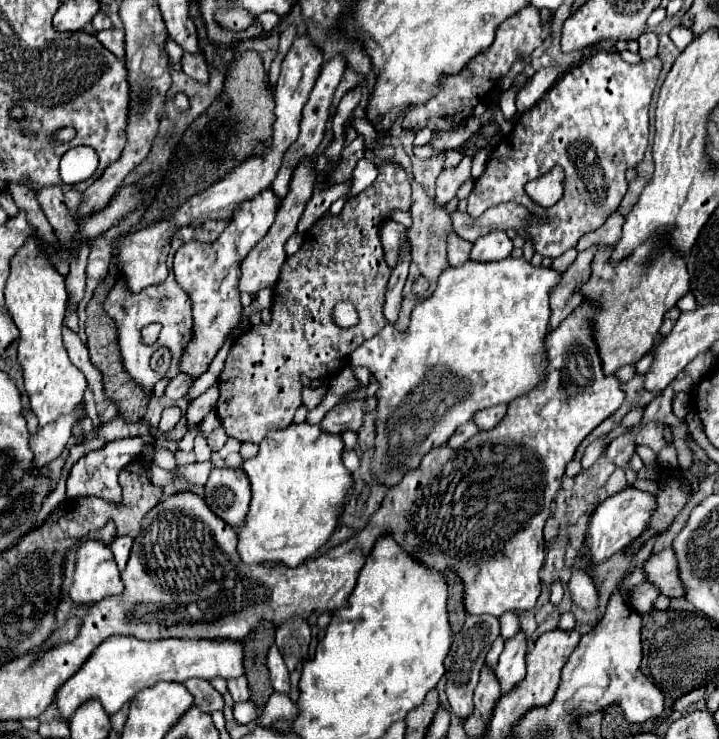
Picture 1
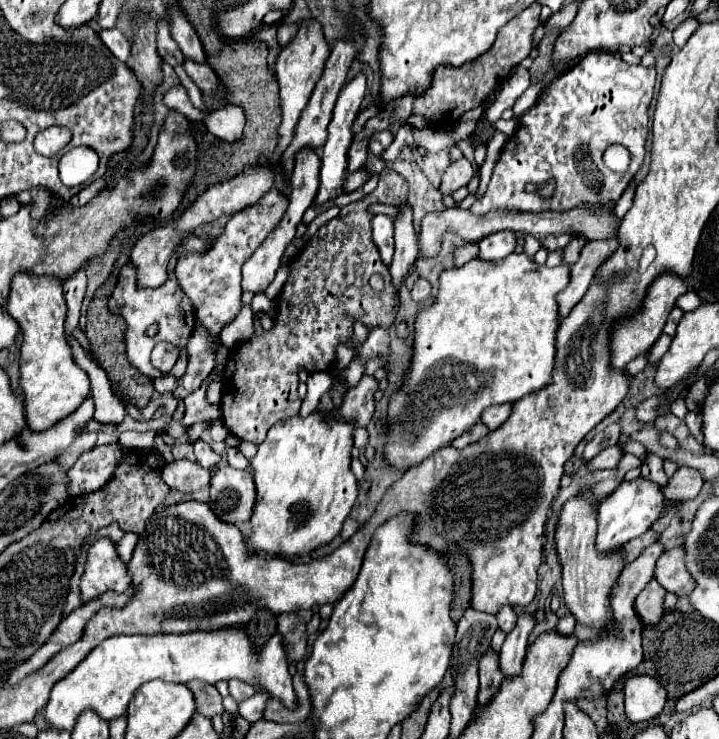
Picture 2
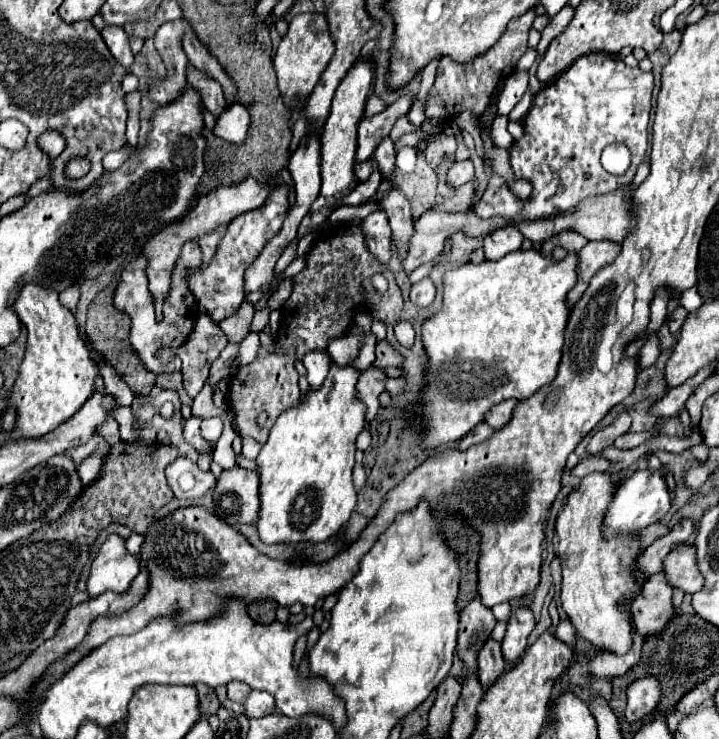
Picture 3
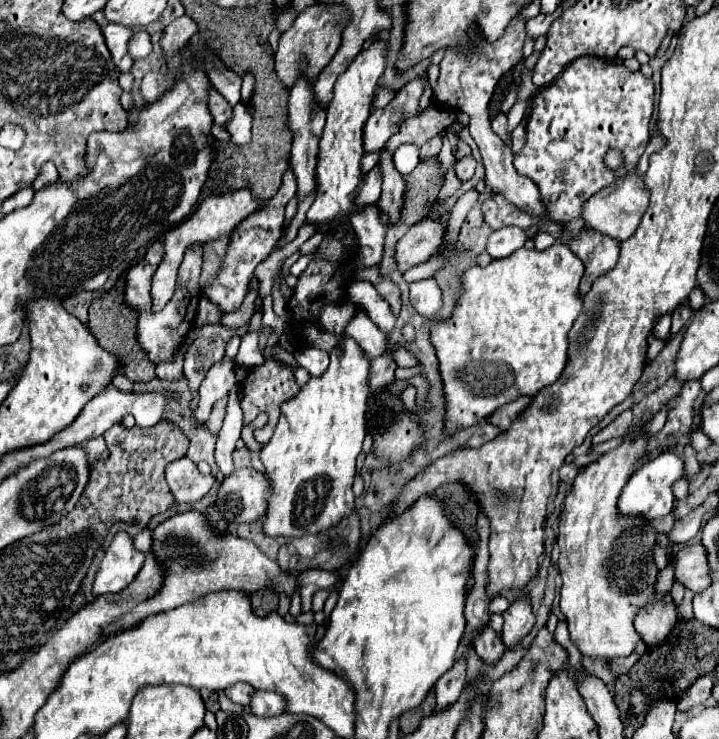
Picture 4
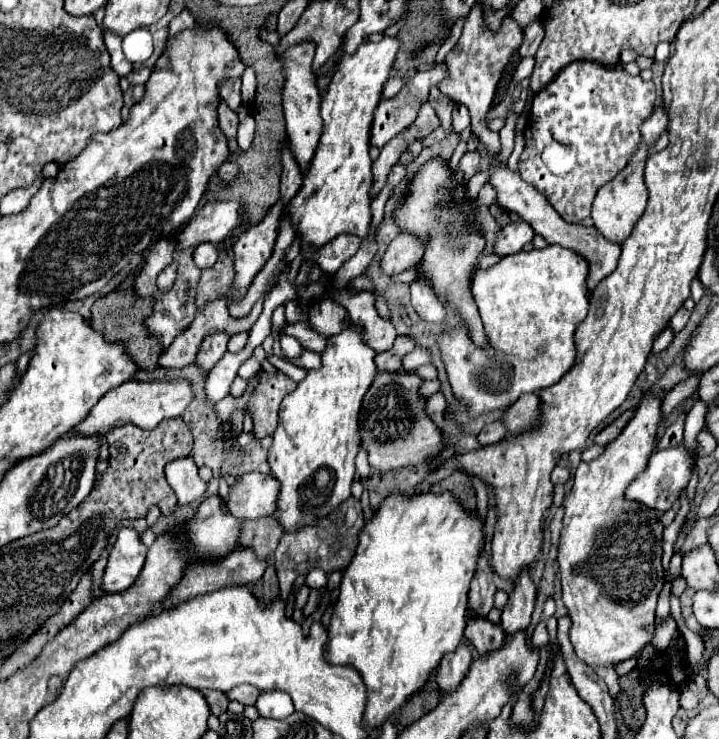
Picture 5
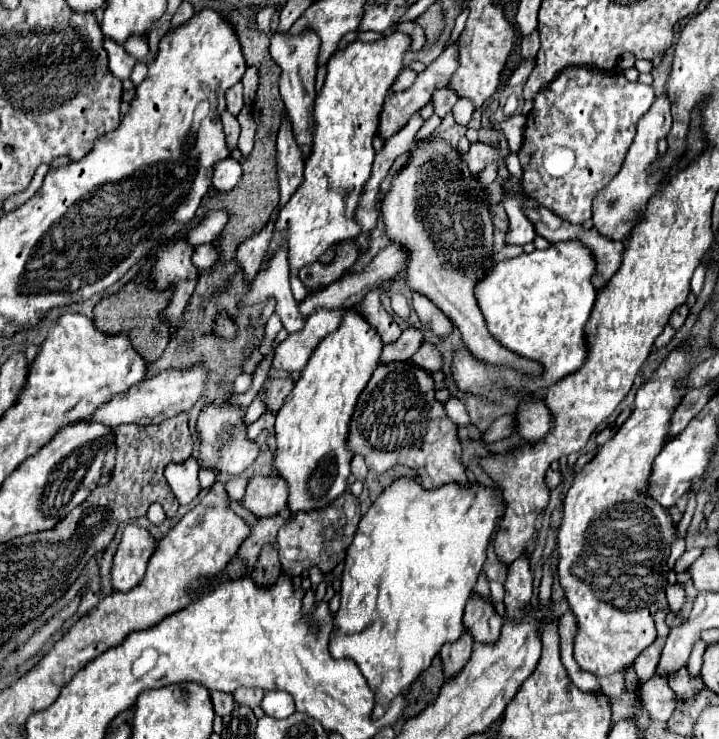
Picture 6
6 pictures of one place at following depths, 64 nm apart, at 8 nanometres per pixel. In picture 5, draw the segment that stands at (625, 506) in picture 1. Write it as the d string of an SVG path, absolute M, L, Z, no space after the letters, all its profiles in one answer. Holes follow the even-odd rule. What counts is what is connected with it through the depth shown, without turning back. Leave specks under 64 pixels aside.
M684 444L654 452L654 454L650 456L650 460L648 460L646 470L640 472L640 474L636 476L636 480L626 488L626 500L644 504L646 508L656 510L656 512L666 512L666 510L670 510L670 508L674 506L674 502L678 500L680 490L682 490L682 488L688 484L688 480L690 480L692 464L694 464L694 458L688 456Z

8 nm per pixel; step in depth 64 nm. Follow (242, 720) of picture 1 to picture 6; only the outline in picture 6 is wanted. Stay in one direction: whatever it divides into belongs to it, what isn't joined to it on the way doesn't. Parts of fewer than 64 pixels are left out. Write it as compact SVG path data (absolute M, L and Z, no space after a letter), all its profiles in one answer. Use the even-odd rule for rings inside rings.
M280 690L266 692L262 702L260 702L260 708L264 710L266 716L272 716L272 718L288 718L296 710L294 702L292 702L292 696L284 694Z

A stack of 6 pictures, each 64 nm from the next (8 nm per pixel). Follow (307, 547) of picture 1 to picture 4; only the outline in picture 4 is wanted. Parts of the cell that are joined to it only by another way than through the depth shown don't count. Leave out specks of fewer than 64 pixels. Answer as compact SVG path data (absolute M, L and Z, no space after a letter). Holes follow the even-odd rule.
M344 336L342 348L330 352L330 366L320 378L310 378L298 396L284 402L282 416L274 430L270 442L262 448L260 460L264 464L264 474L270 482L268 510L262 522L266 536L276 538L302 538L306 534L324 534L346 518L354 508L352 480L356 472L356 456L362 450L362 440L366 434L366 408L368 408L368 368L370 360L364 356L360 346Z

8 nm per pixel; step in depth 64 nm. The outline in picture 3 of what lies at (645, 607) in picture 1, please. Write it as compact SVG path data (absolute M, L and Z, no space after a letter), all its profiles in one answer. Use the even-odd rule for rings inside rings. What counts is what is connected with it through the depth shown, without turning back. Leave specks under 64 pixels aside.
M654 574L646 584L644 590L632 602L632 618L634 626L644 634L656 634L656 630L664 628L664 622L672 618L672 588L664 582L664 574Z

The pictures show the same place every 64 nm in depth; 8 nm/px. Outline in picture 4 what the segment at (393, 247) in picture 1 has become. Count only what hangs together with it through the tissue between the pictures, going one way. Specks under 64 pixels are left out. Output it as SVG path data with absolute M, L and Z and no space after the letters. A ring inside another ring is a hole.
M364 206L358 214L350 214L348 222L358 236L362 252L355 258L356 265L359 268L367 268L378 264L384 256L386 236L386 224L380 220L380 210L376 206Z

